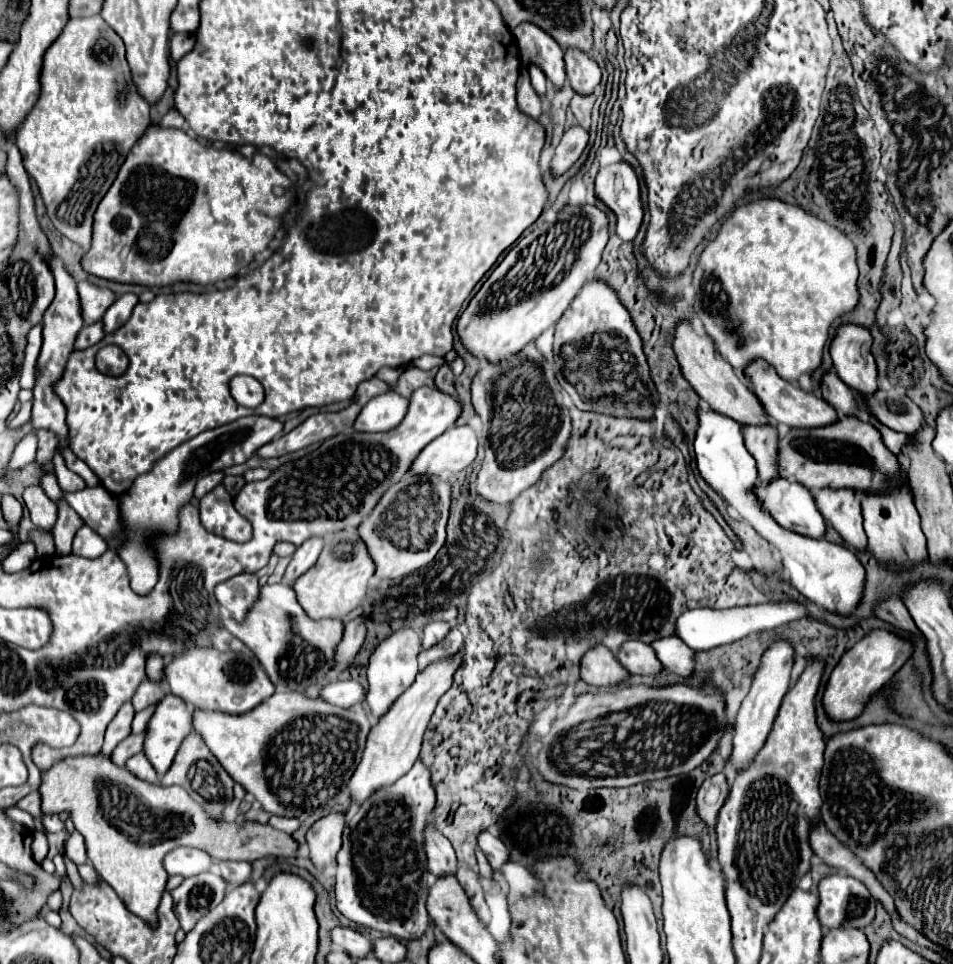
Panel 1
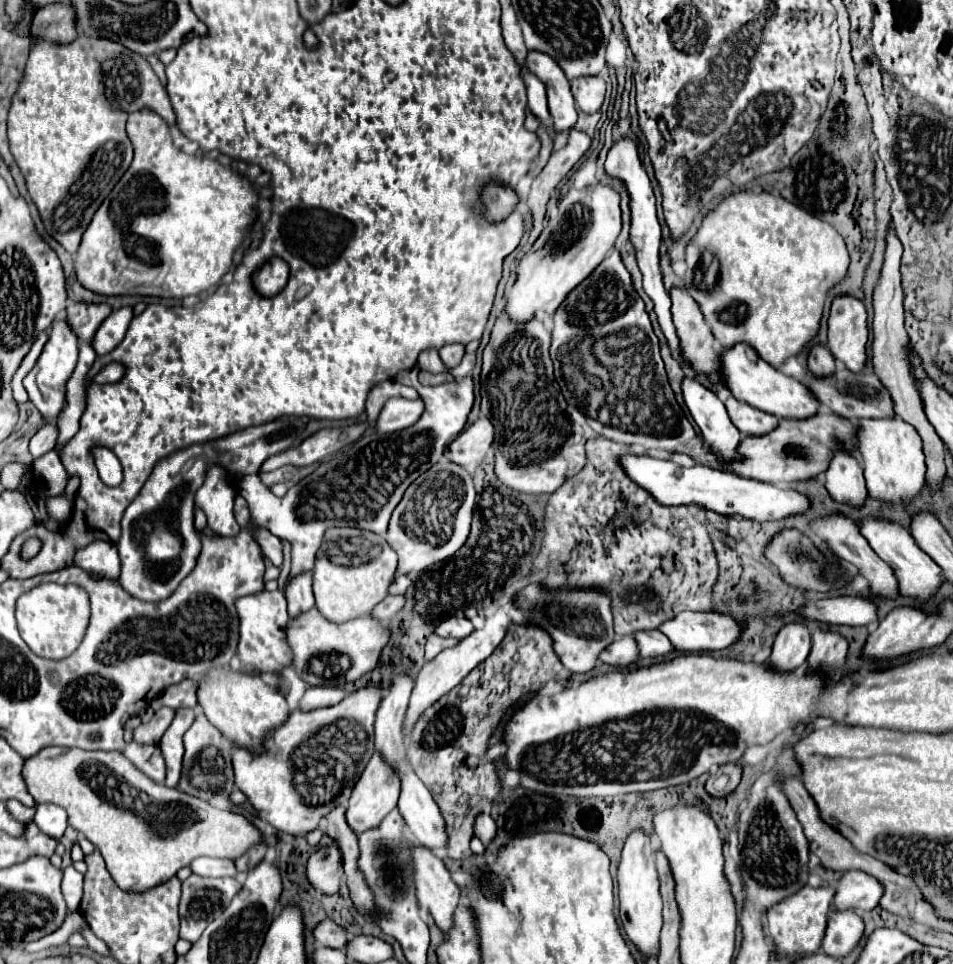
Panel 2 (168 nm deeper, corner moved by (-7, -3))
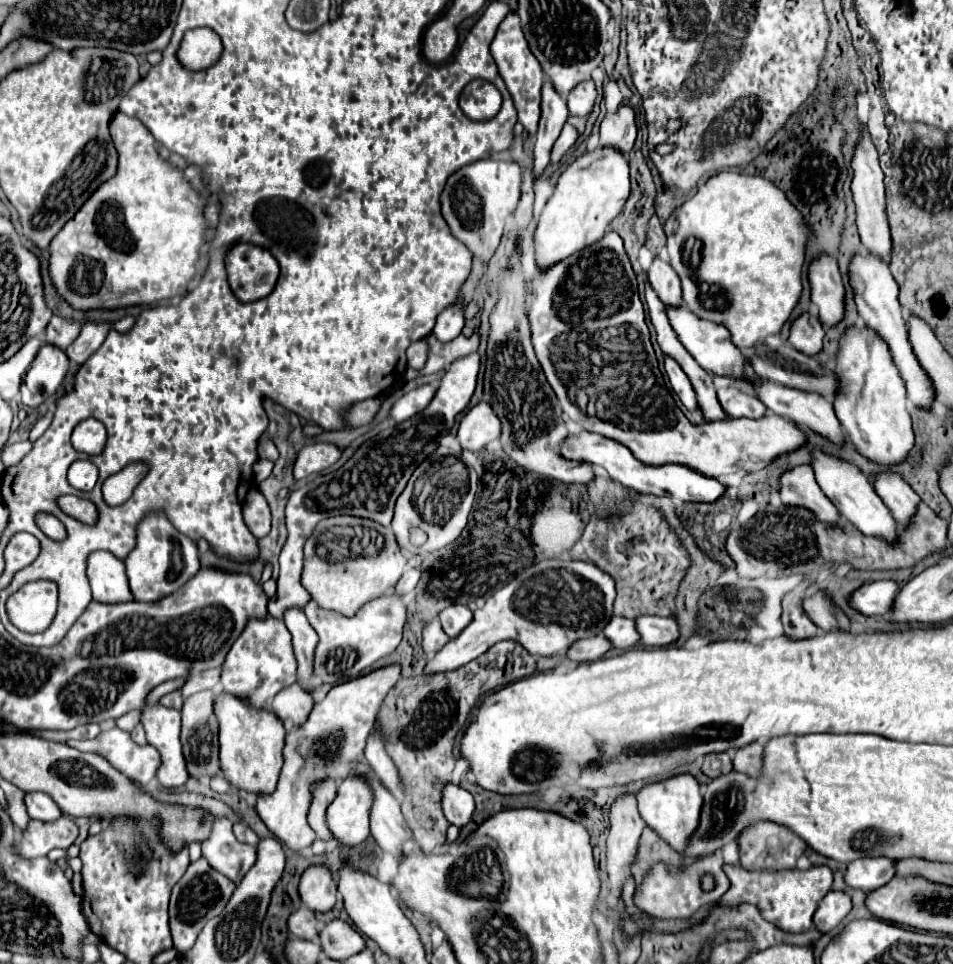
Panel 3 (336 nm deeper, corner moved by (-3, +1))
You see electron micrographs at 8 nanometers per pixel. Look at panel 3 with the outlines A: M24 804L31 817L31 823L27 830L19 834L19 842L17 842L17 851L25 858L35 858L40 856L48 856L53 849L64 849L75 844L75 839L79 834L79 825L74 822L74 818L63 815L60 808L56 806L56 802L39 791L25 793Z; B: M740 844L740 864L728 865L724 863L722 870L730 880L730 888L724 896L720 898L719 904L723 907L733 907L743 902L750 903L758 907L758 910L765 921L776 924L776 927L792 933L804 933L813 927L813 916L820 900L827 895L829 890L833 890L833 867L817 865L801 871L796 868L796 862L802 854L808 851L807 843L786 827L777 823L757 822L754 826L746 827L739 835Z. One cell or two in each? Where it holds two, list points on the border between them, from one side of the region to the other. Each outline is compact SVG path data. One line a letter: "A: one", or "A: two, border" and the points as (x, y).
A: two, border (62, 815), (50, 821), (31, 820)
B: two, border (739, 865), (741, 864), (750, 870), (795, 868)

